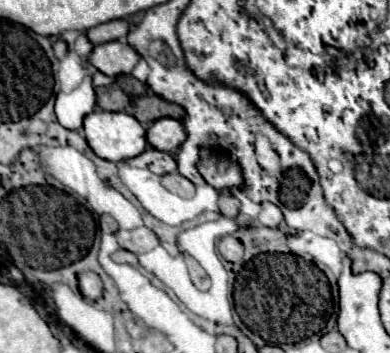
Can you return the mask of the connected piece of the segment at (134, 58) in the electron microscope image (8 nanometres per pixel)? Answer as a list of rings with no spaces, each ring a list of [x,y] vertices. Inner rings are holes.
[[[115,40],[115,42],[105,42],[95,46],[89,60],[103,74],[119,76],[119,74],[131,74],[131,70],[137,66],[141,56],[125,40]]]

